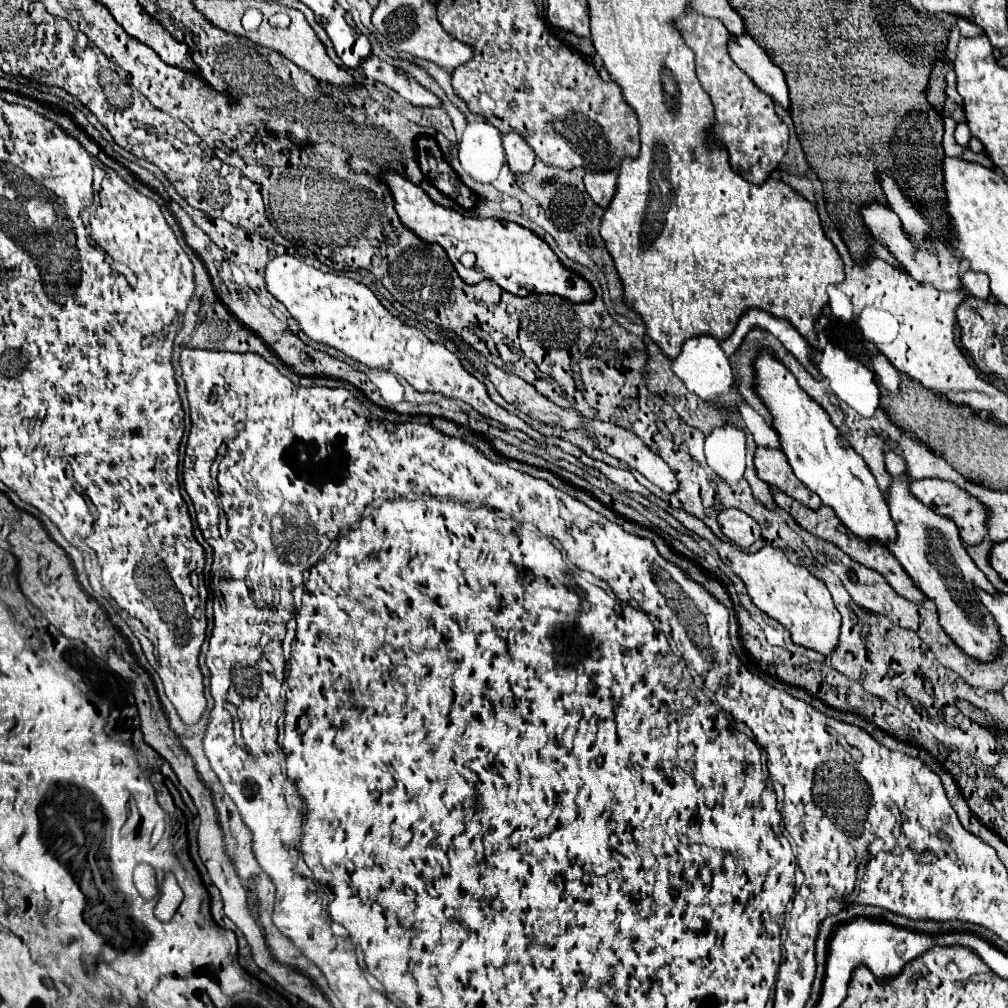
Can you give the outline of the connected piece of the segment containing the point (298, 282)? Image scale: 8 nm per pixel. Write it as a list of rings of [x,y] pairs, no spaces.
[[[292,255],[274,257],[264,269],[264,283],[266,283],[266,291],[272,293],[288,309],[290,317],[298,323],[300,331],[306,333],[312,341],[326,343],[326,345],[342,351],[350,359],[360,361],[368,367],[380,367],[386,371],[390,369],[392,373],[404,377],[416,391],[432,391],[432,393],[442,393],[452,399],[460,399],[460,401],[468,403],[470,407],[474,407],[480,415],[490,417],[508,429],[520,429],[536,441],[558,445],[562,451],[580,459],[586,467],[594,467],[594,469],[602,471],[618,487],[622,487],[626,491],[640,493],[648,499],[652,497],[652,493],[646,487],[642,487],[630,471],[620,469],[620,467],[610,467],[602,461],[596,461],[596,459],[588,457],[584,451],[580,451],[576,445],[572,445],[560,437],[544,437],[542,433],[532,429],[528,423],[524,423],[520,417],[516,417],[516,415],[508,413],[506,409],[502,409],[500,405],[496,405],[488,397],[484,383],[480,379],[476,379],[474,375],[470,375],[462,367],[460,359],[454,353],[450,353],[442,343],[430,341],[420,329],[414,329],[414,327],[402,323],[400,319],[396,319],[364,283],[358,283],[344,275],[322,273],[316,267],[310,267],[310,265],[294,259]]]

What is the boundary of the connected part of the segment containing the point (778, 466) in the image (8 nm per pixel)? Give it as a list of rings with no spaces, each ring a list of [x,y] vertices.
[[[758,447],[754,453],[754,467],[756,473],[774,489],[784,491],[786,495],[794,497],[796,501],[802,501],[810,509],[820,507],[820,499],[806,489],[806,485],[792,473],[784,453],[778,449],[768,449],[768,447]]]

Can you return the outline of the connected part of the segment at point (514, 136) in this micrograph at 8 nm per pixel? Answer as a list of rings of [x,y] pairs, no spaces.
[[[508,133],[502,137],[502,147],[506,155],[506,165],[514,175],[518,173],[530,173],[536,161],[536,155],[532,149],[528,149],[526,141],[518,133]]]

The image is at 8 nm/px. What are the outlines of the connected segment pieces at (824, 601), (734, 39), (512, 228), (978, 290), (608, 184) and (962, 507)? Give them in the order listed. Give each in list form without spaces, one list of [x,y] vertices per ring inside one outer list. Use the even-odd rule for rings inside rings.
[[[662,501],[662,509],[668,511],[686,529],[690,529],[698,537],[706,539],[718,551],[722,563],[726,567],[730,567],[744,581],[752,603],[760,611],[764,611],[768,617],[780,621],[790,631],[792,641],[796,645],[818,651],[822,655],[830,655],[838,647],[838,643],[840,643],[840,639],[838,639],[838,635],[840,635],[840,613],[834,607],[826,585],[820,579],[816,579],[812,573],[808,573],[808,569],[790,563],[782,549],[772,549],[768,545],[762,547],[758,553],[752,553],[752,555],[744,553],[738,547],[720,541],[700,519],[686,513],[684,509],[674,509],[664,501]]]
[[[730,35],[730,41],[726,43],[726,51],[732,57],[732,61],[752,77],[752,81],[764,89],[772,99],[776,99],[784,109],[790,109],[790,99],[788,99],[788,87],[786,79],[780,67],[776,67],[770,57],[766,55],[760,45],[748,35]]]
[[[392,169],[382,171],[378,175],[378,181],[390,189],[400,223],[412,233],[416,233],[416,237],[420,237],[422,241],[438,243],[450,257],[454,269],[458,271],[464,283],[476,285],[484,279],[492,279],[496,285],[500,285],[504,291],[512,295],[516,293],[526,295],[528,291],[520,289],[520,285],[532,285],[534,289],[532,293],[552,293],[570,301],[588,301],[594,297],[592,287],[582,277],[566,269],[552,253],[552,249],[542,239],[538,239],[530,229],[512,221],[464,217],[454,209],[434,203],[420,187],[416,187],[414,183],[410,183],[406,177],[402,177]],[[462,253],[476,255],[474,267],[468,269],[458,261]]]
[[[966,271],[962,277],[964,287],[968,289],[970,295],[978,297],[978,299],[988,299],[990,297],[990,287],[988,287],[988,277],[984,277],[982,273],[976,271]]]
[[[618,171],[612,173],[586,173],[584,175],[584,187],[586,193],[590,195],[590,199],[600,205],[600,207],[608,207],[608,203],[612,201],[614,193],[616,193],[616,179],[618,179]]]
[[[920,479],[920,481],[912,481],[910,483],[910,493],[924,505],[932,507],[938,515],[950,519],[956,523],[960,539],[964,545],[978,545],[982,541],[982,537],[986,535],[986,517],[988,511],[982,509],[980,501],[976,501],[974,497],[968,497],[968,493],[964,493],[958,485],[952,485],[948,481],[942,479]]]

